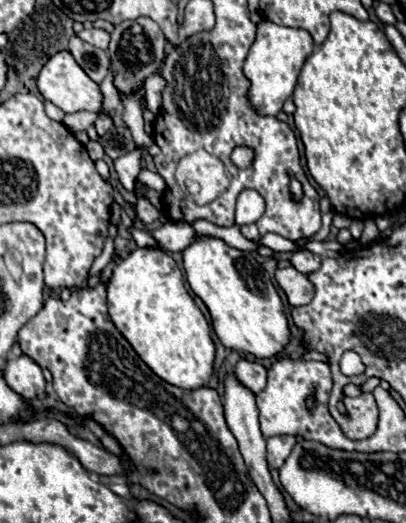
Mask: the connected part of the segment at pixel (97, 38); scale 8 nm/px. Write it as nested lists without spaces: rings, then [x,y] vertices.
[[[84,29],[82,33],[78,33],[80,39],[84,39],[86,43],[92,43],[94,47],[100,49],[108,49],[108,41],[110,41],[110,33],[106,33],[104,29]]]

